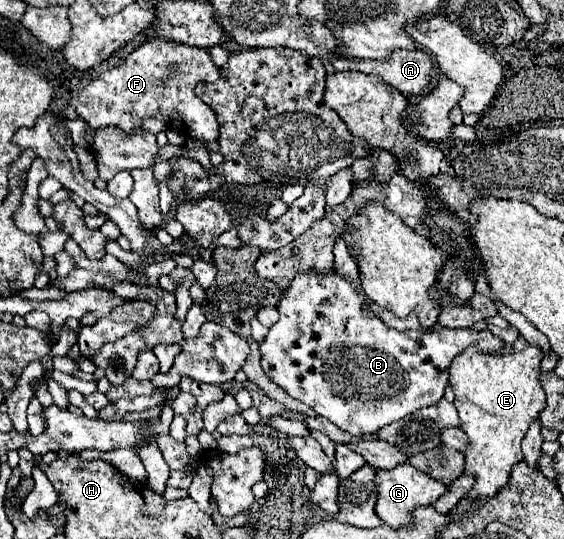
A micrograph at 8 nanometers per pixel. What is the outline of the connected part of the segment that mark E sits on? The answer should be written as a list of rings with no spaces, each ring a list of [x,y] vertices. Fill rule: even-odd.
[[[526,346],[520,352],[502,354],[502,356],[486,356],[478,352],[476,348],[468,348],[462,352],[452,364],[450,364],[450,380],[448,384],[454,390],[454,406],[458,408],[460,416],[460,430],[468,438],[468,446],[464,450],[464,474],[474,478],[472,490],[466,494],[466,498],[478,508],[482,498],[494,496],[510,476],[510,468],[522,460],[522,448],[520,442],[528,430],[528,426],[538,418],[538,414],[544,408],[544,392],[538,382],[540,376],[540,362],[542,352],[536,346]]]

